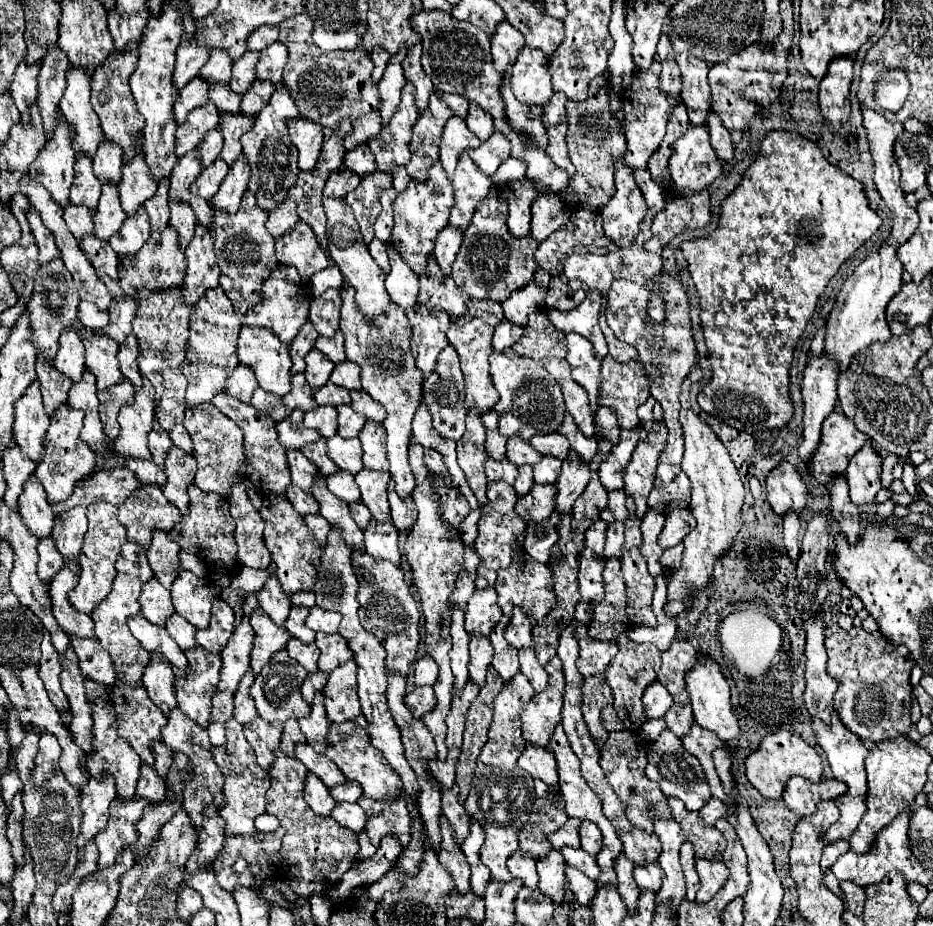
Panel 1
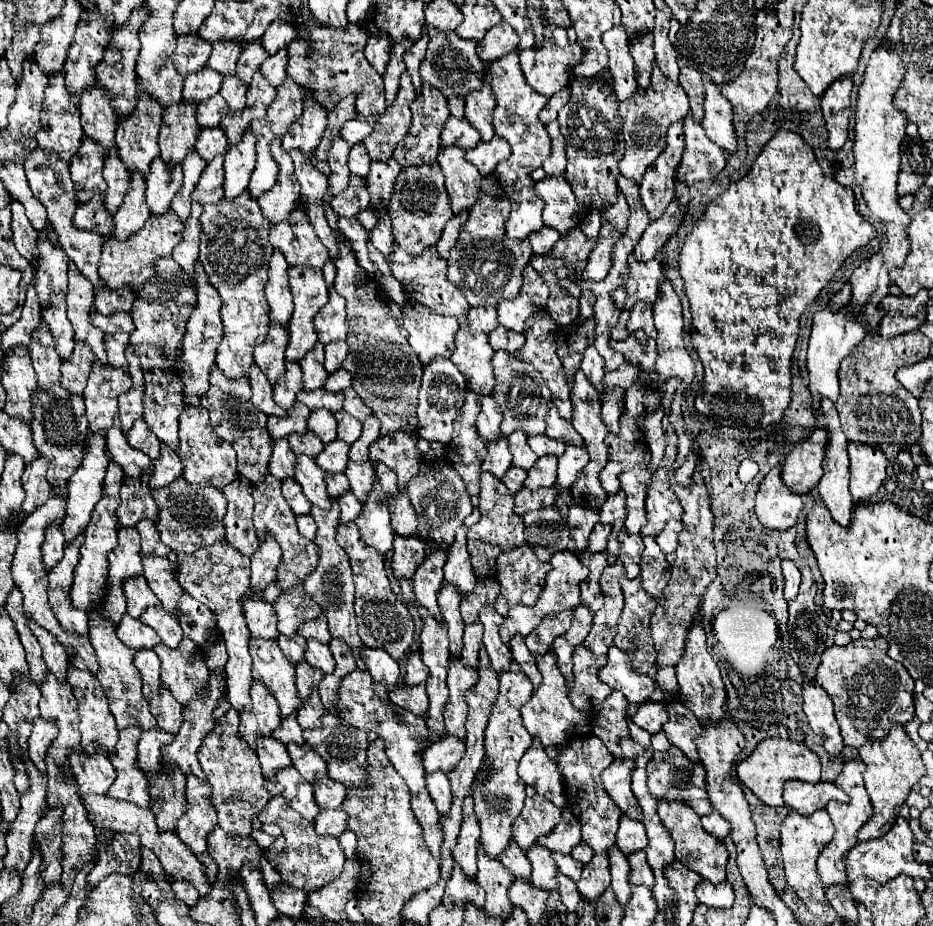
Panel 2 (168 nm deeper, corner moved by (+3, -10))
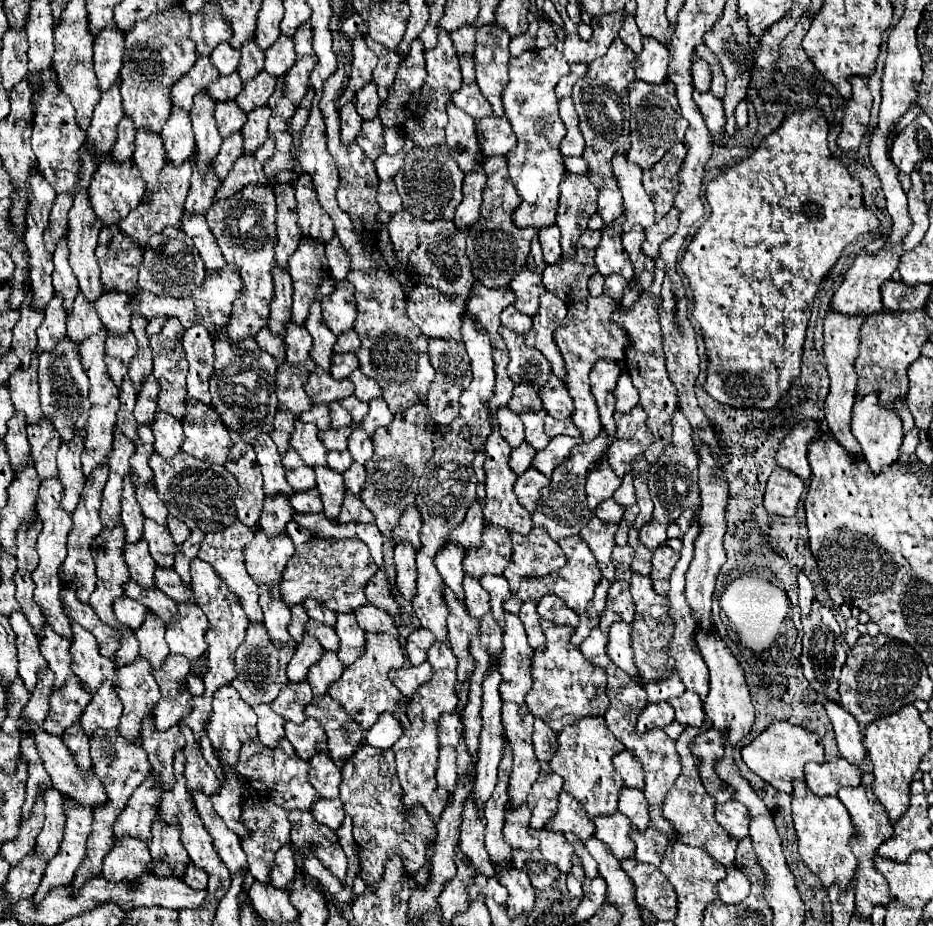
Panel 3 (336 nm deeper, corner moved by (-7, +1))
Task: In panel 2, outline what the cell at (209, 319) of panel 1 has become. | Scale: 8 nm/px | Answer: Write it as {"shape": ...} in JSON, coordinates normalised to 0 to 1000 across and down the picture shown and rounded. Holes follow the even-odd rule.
{"shape":[[[211,283],[209,285],[209,311],[211,311],[211,328],[205,337],[203,350],[200,350],[200,359],[196,363],[196,382],[194,382],[194,391],[192,395],[198,400],[194,404],[194,410],[198,415],[198,428],[200,430],[215,430],[215,425],[222,423],[224,419],[224,402],[230,395],[230,380],[233,380],[233,371],[237,369],[237,359],[239,359],[239,350],[237,350],[237,322],[235,315],[230,313],[230,309],[224,305],[218,287]]]}

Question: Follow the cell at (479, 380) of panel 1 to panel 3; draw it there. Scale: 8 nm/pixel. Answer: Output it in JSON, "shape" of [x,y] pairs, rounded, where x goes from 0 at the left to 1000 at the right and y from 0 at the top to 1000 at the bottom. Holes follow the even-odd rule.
{"shape":[[[513,306],[507,308],[505,321],[501,325],[501,338],[507,342],[509,351],[526,364],[528,377],[535,377],[537,381],[543,381],[543,375],[539,373],[539,364],[535,360],[535,340],[543,329],[552,327],[552,319],[548,312],[522,312]]]}

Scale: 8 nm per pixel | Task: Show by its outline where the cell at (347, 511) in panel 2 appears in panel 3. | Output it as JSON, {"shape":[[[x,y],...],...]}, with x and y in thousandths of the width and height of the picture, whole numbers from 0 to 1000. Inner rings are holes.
{"shape":[[[378,500],[376,506],[372,506],[372,511],[368,511],[368,517],[370,517],[372,530],[374,530],[376,535],[385,537],[387,528],[389,528],[389,522],[391,522],[391,504]]]}

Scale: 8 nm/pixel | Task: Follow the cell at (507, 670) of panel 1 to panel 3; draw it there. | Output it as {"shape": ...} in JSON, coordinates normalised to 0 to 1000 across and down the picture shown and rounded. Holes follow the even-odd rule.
{"shape":[[[522,621],[518,623],[516,627],[518,636],[524,640],[526,645],[526,664],[531,668],[539,668],[541,666],[541,658],[539,658],[539,651],[548,645],[548,638],[546,638],[546,632],[541,627],[541,623],[533,623],[533,621]]]}

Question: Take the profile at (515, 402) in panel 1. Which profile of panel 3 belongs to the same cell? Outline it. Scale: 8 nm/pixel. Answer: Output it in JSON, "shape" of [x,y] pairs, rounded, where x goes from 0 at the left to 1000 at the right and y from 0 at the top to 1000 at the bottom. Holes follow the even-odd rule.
{"shape":[[[537,353],[535,360],[539,362],[541,373],[546,377],[543,403],[552,414],[550,429],[543,440],[554,448],[582,442],[578,420],[593,405],[588,390],[576,377],[567,377],[561,370],[561,362],[546,357],[541,353]]]}

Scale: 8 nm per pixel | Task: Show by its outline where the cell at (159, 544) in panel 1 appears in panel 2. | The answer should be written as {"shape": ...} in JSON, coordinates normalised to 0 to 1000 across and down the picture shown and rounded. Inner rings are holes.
{"shape":[[[149,562],[149,566],[145,566],[145,570],[151,577],[151,596],[153,598],[168,598],[168,600],[181,598],[181,592],[168,579],[168,570],[166,570],[164,562]]]}

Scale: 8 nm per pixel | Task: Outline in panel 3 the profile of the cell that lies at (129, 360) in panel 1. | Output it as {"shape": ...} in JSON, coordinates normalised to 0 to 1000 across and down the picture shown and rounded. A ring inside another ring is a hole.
{"shape":[[[110,314],[106,325],[102,327],[102,336],[110,347],[113,355],[123,364],[134,364],[138,360],[140,334],[136,332],[140,319],[130,314]]]}

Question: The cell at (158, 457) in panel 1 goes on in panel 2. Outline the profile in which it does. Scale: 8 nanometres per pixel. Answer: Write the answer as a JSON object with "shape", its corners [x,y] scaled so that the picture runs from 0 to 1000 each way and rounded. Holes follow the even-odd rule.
{"shape":[[[147,451],[147,454],[143,456],[143,460],[136,464],[134,473],[136,473],[136,477],[138,477],[140,484],[155,488],[160,495],[166,495],[168,488],[170,488],[170,479],[173,479],[173,477],[170,477],[168,471],[160,464],[160,460],[155,458],[153,451]]]}

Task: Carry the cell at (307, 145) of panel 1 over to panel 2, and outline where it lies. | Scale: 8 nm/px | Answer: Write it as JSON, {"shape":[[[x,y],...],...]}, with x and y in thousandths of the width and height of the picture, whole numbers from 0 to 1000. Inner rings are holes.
{"shape":[[[310,164],[310,166],[316,177],[316,190],[323,199],[323,214],[327,218],[329,233],[338,244],[344,261],[353,268],[353,274],[357,274],[361,272],[361,253],[357,253],[346,231],[346,212],[350,207],[350,192],[342,184],[338,184],[333,173],[327,173],[323,164]]]}

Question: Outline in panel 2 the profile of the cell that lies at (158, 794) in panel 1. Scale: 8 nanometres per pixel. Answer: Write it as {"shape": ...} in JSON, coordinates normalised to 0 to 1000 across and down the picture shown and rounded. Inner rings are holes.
{"shape":[[[162,786],[162,788],[155,788],[151,793],[151,799],[149,799],[149,827],[155,832],[155,834],[164,834],[164,838],[168,838],[168,825],[170,825],[170,819],[173,819],[173,806],[181,803],[185,799],[185,793],[179,793],[179,790],[173,790],[168,786]]]}

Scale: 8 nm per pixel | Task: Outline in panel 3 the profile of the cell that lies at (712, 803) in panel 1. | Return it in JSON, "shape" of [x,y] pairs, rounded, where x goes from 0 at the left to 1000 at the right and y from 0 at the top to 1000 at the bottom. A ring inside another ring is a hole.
{"shape":[[[779,865],[779,867],[768,867],[766,869],[766,884],[768,889],[788,906],[801,904],[801,893],[803,893],[803,876],[796,867],[792,865]]]}

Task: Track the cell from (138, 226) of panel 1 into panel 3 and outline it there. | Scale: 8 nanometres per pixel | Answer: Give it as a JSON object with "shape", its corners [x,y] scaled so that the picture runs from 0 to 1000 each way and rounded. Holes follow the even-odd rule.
{"shape":[[[149,139],[145,148],[143,174],[155,195],[155,211],[151,219],[158,219],[166,204],[170,204],[170,187],[177,176],[177,161],[173,148],[168,144],[162,144],[160,139]]]}

